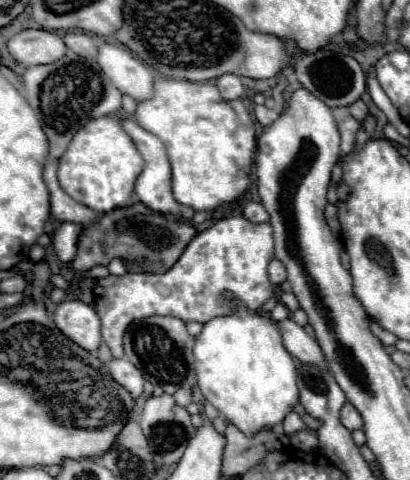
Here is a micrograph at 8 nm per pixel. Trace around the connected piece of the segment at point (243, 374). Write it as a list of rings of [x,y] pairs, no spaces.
[[[225,292],[225,298],[231,302],[233,312],[227,316],[215,316],[203,324],[201,334],[195,338],[193,354],[195,354],[195,370],[197,370],[197,386],[231,424],[235,424],[241,432],[255,434],[265,426],[277,426],[283,422],[285,414],[291,412],[293,404],[299,400],[297,392],[297,368],[293,356],[285,350],[281,332],[277,322],[265,316],[259,310],[245,308],[239,300]]]

